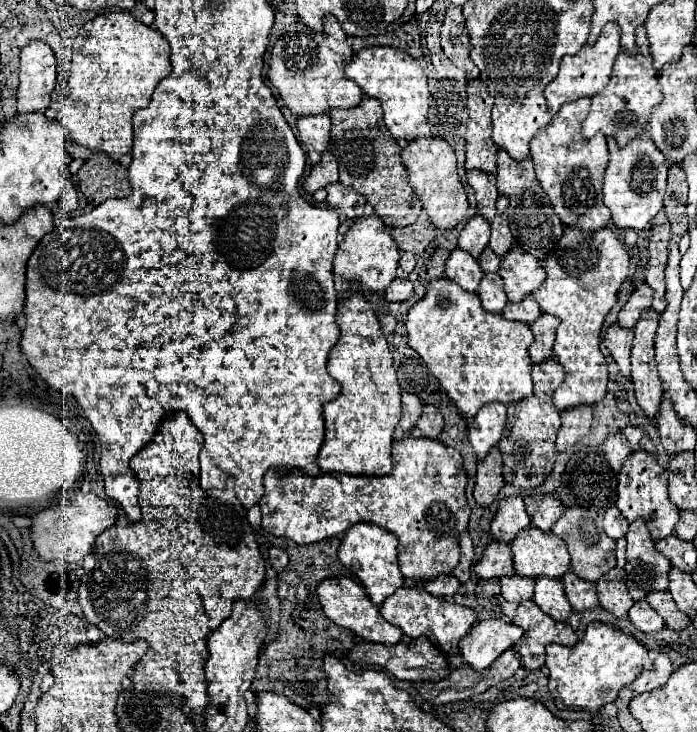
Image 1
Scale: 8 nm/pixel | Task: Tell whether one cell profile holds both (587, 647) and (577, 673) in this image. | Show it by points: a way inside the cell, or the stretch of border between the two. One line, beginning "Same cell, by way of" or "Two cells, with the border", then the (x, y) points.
Same cell, by way of (587, 659), (577, 672)

